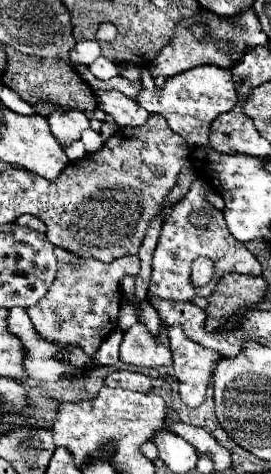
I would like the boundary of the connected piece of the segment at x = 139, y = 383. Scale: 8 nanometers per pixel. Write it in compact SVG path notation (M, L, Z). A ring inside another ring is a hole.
M113 371L105 379L105 385L129 389L129 391L139 391L139 393L149 393L153 389L149 377L145 377L141 373L131 373L131 371Z

